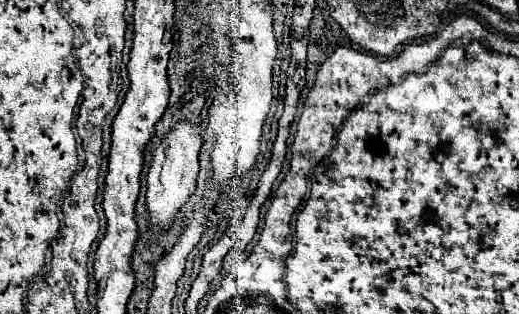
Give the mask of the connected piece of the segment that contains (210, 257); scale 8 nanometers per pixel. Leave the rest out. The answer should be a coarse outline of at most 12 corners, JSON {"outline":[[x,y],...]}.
{"outline":[[219,239],[201,265],[201,297],[237,239]]}

